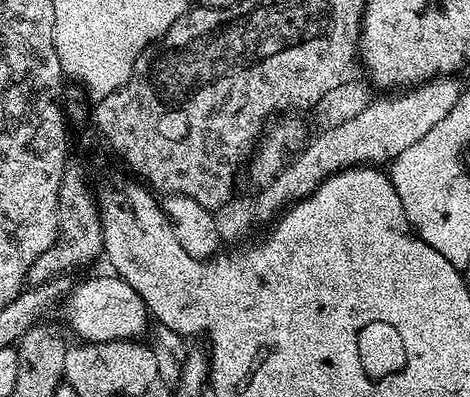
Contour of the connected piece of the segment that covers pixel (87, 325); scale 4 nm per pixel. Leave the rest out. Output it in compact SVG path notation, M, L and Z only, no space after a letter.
M115 274L96 276L93 280L84 280L71 289L66 297L68 309L64 316L68 324L77 332L81 341L90 344L114 342L115 340L135 340L143 337L150 328L150 313L144 300Z

